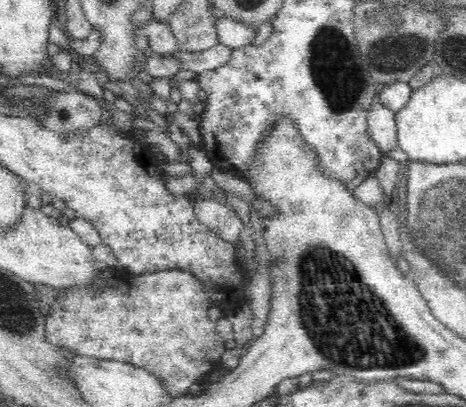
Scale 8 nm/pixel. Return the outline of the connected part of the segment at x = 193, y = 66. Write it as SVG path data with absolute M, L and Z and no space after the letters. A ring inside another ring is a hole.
M219 42L203 51L189 52L179 49L169 56L177 58L183 64L184 69L190 69L198 74L225 65L231 59L233 50L231 46Z

